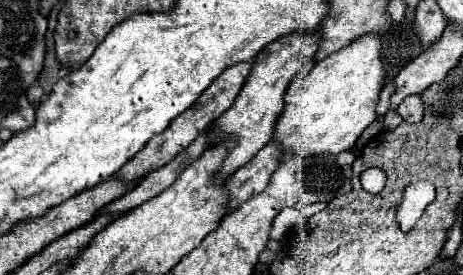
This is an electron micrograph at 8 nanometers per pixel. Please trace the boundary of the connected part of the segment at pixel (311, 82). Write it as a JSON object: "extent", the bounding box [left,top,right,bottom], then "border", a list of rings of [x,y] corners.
{"extent":[274,34,384,156],"border":[[[368,34],[352,40],[348,46],[340,48],[338,52],[326,56],[324,60],[316,62],[316,66],[308,72],[306,78],[294,80],[290,88],[286,90],[286,110],[278,118],[274,140],[280,142],[280,148],[284,154],[296,152],[300,156],[310,154],[322,154],[322,152],[344,152],[350,150],[360,134],[366,130],[368,124],[376,120],[376,104],[380,98],[380,90],[384,84],[384,64],[380,58],[382,50],[382,34]]]}

